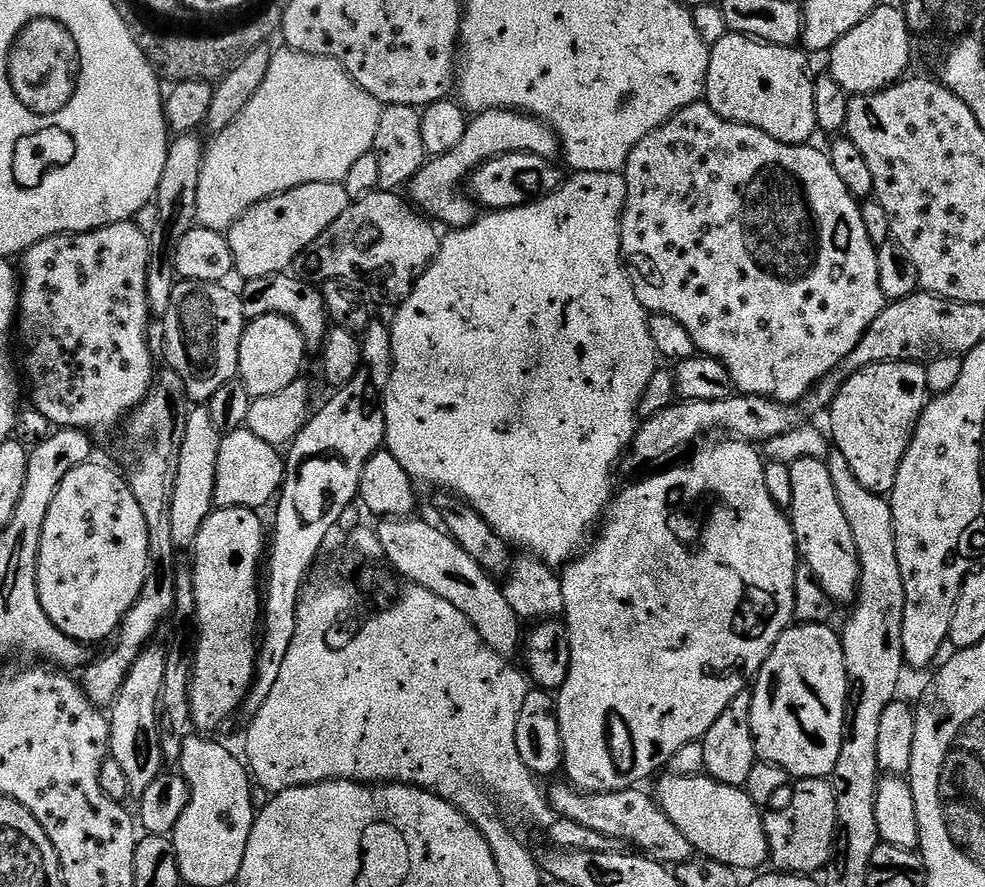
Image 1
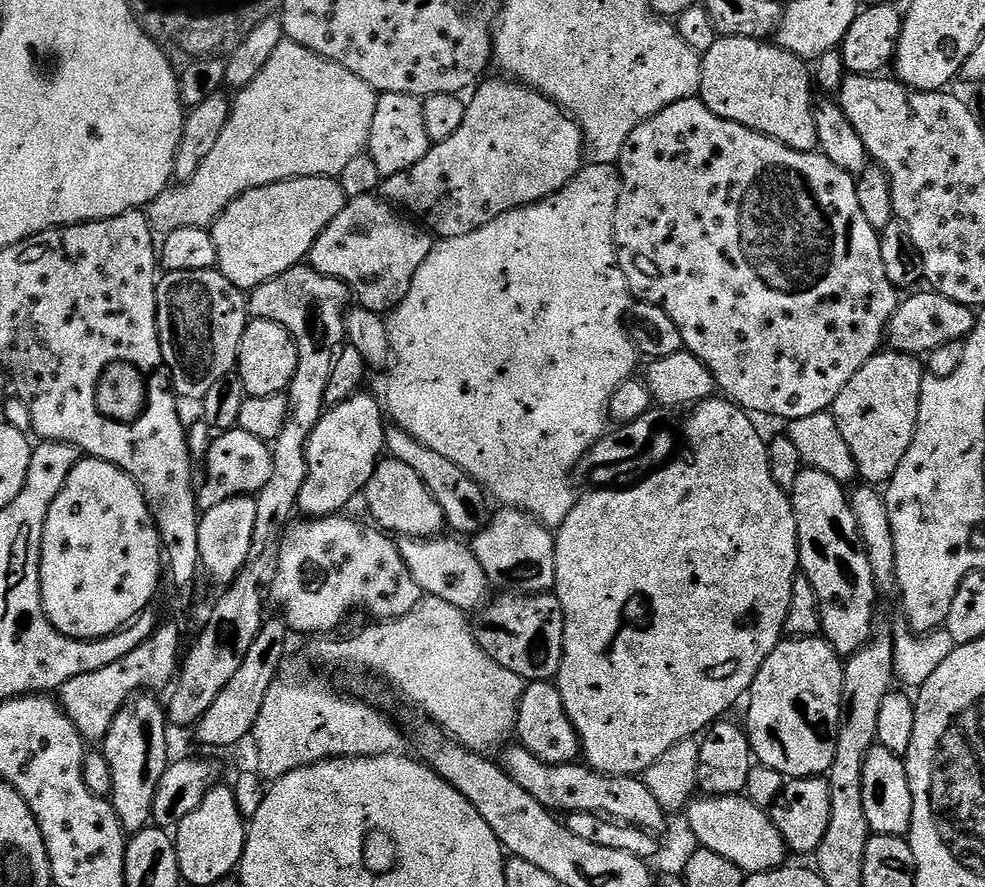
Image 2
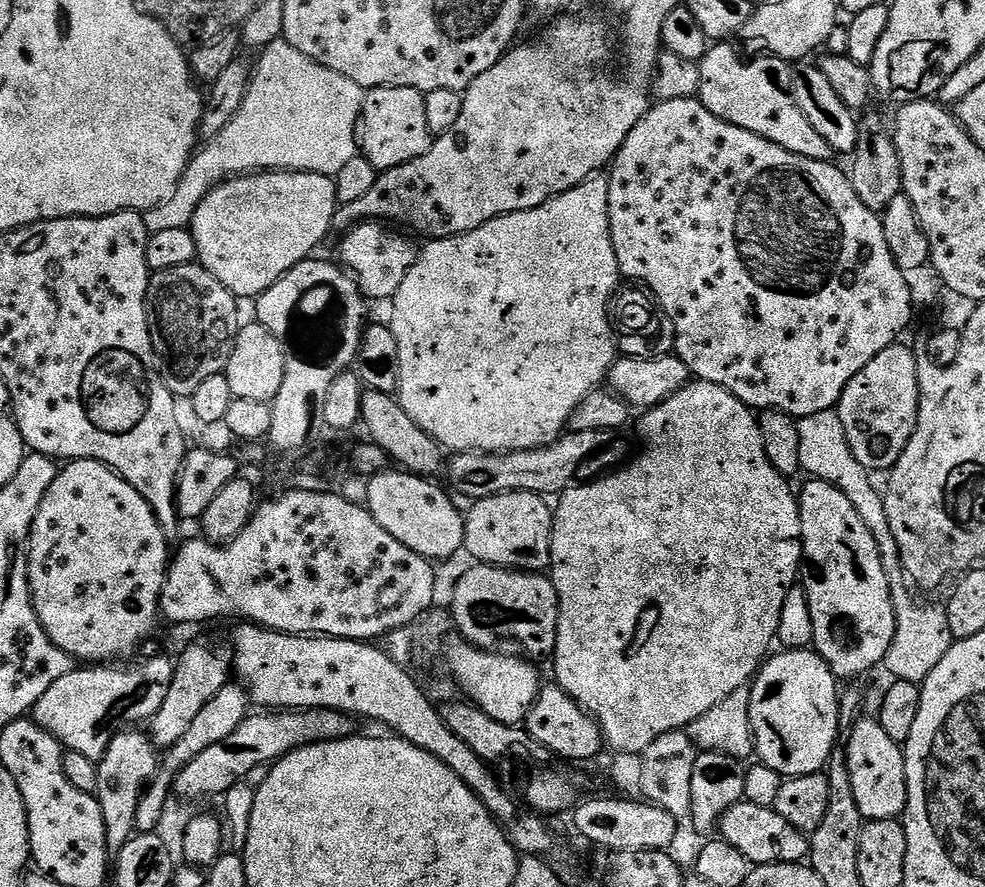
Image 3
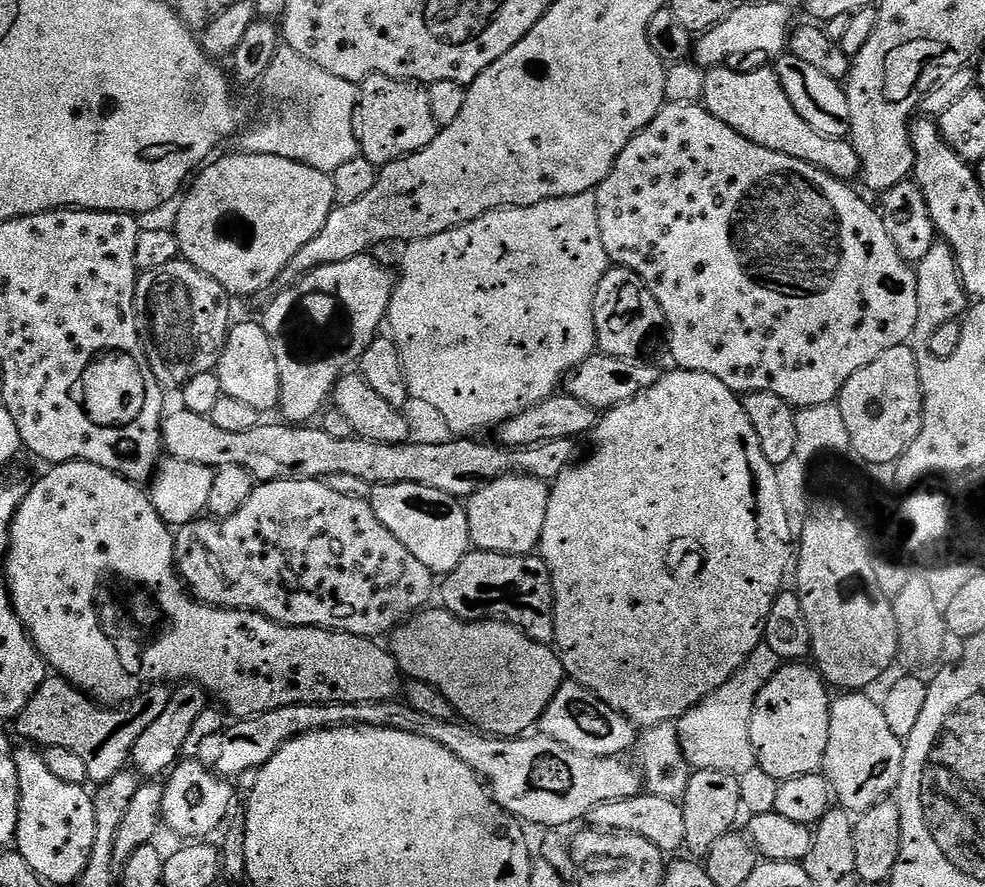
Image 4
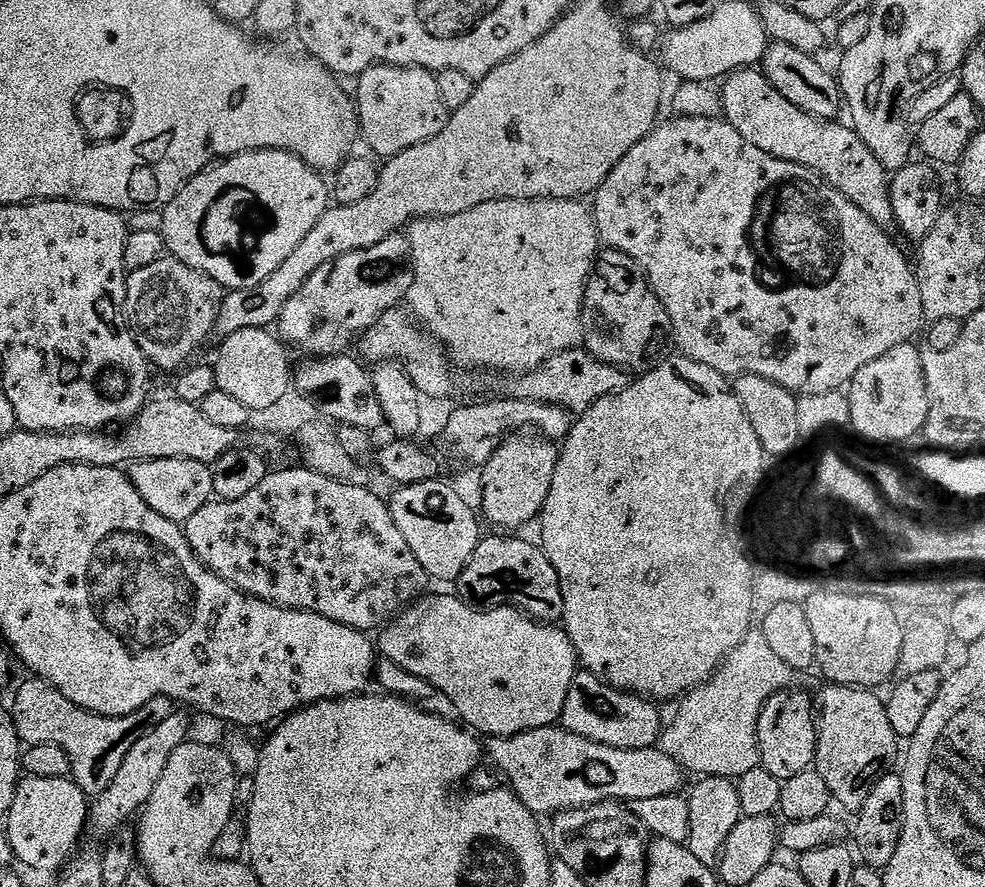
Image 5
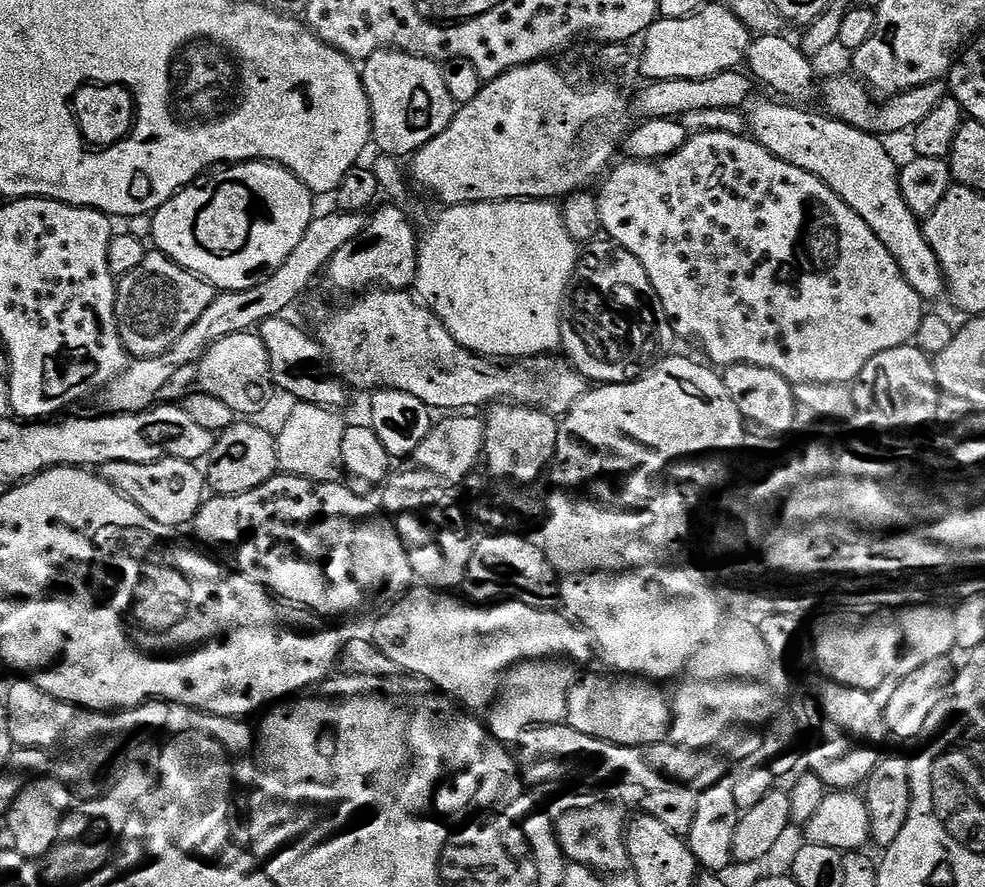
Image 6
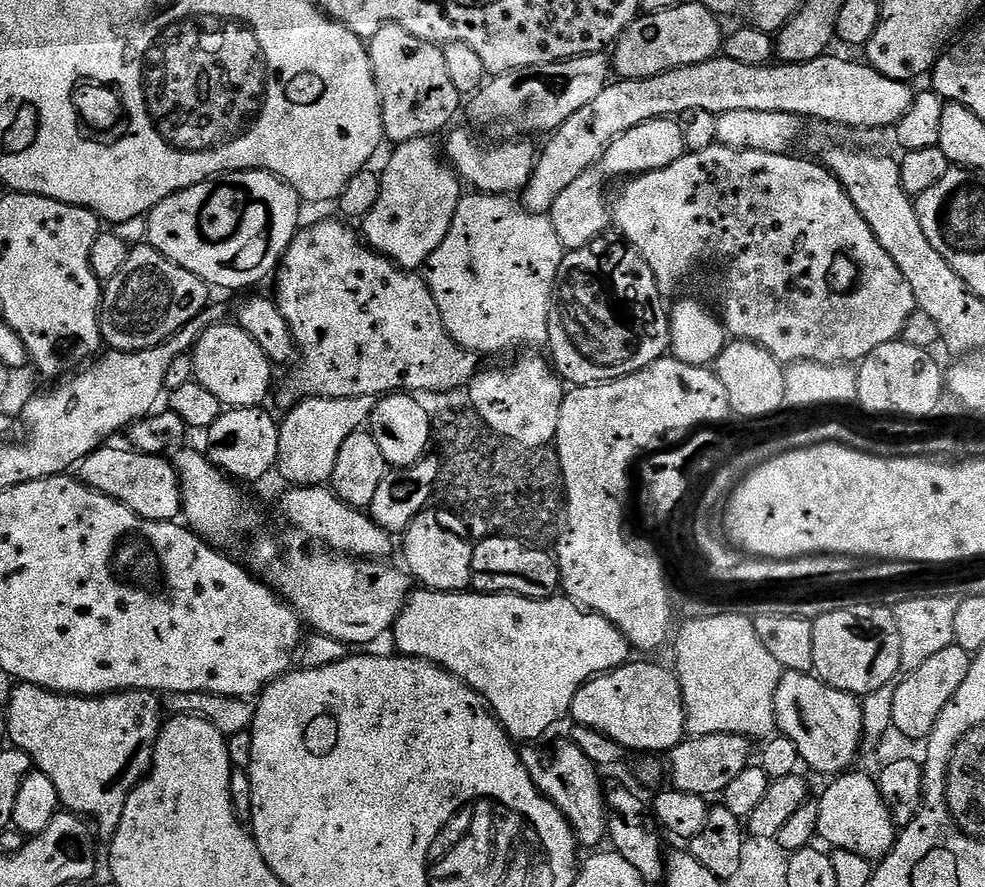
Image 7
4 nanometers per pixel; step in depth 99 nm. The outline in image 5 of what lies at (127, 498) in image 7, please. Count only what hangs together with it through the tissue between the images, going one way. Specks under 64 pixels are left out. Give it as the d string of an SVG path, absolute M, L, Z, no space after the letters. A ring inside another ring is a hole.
M162 458L161 460L138 460L127 469L129 480L142 494L146 506L167 520L183 522L190 519L214 496L214 478L209 465L193 460Z

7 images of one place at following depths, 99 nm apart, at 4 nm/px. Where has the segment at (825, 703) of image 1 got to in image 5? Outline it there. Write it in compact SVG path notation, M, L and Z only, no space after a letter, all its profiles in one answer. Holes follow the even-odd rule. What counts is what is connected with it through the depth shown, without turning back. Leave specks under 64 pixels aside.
M773 698L761 708L757 724L759 767L770 770L781 782L794 778L794 774L809 771L816 762L816 717L811 703L804 700Z

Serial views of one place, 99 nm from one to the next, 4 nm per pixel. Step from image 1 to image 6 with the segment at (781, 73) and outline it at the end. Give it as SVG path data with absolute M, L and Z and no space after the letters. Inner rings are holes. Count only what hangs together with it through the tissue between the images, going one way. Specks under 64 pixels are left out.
M760 100L747 109L746 128L751 139L757 140L782 162L809 171L834 194L840 195L846 205L870 226L874 236L890 252L890 257L897 260L904 281L913 290L921 294L943 293L946 277L940 270L940 259L924 237L921 217L915 216L910 206L906 206L906 198L902 198L900 168L884 149L885 141L823 111L807 112L804 108L795 108L792 105L795 103L772 100Z

